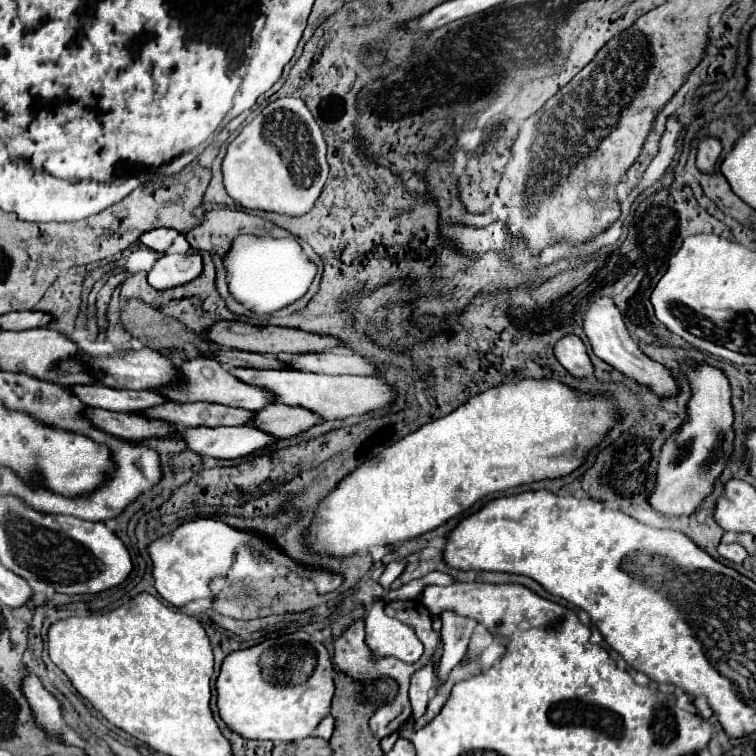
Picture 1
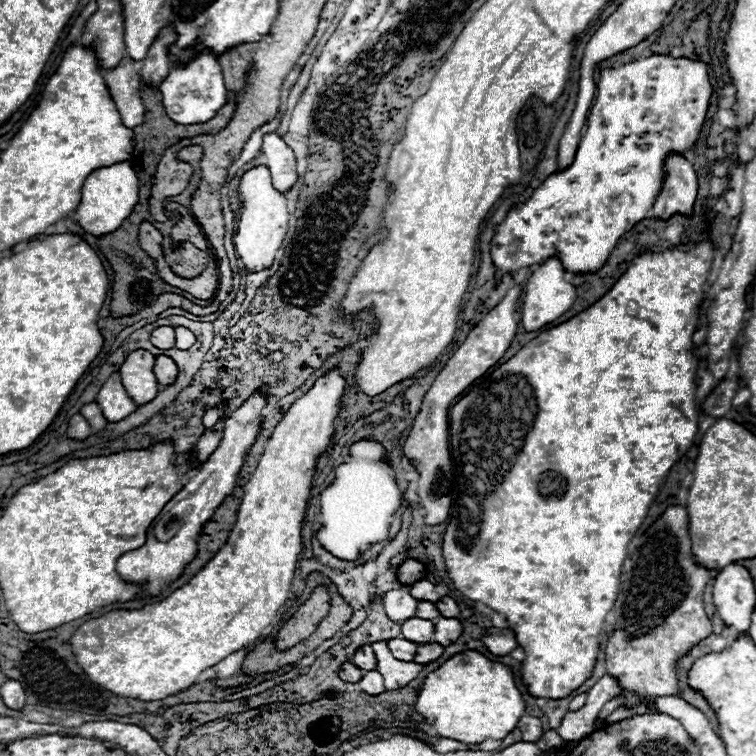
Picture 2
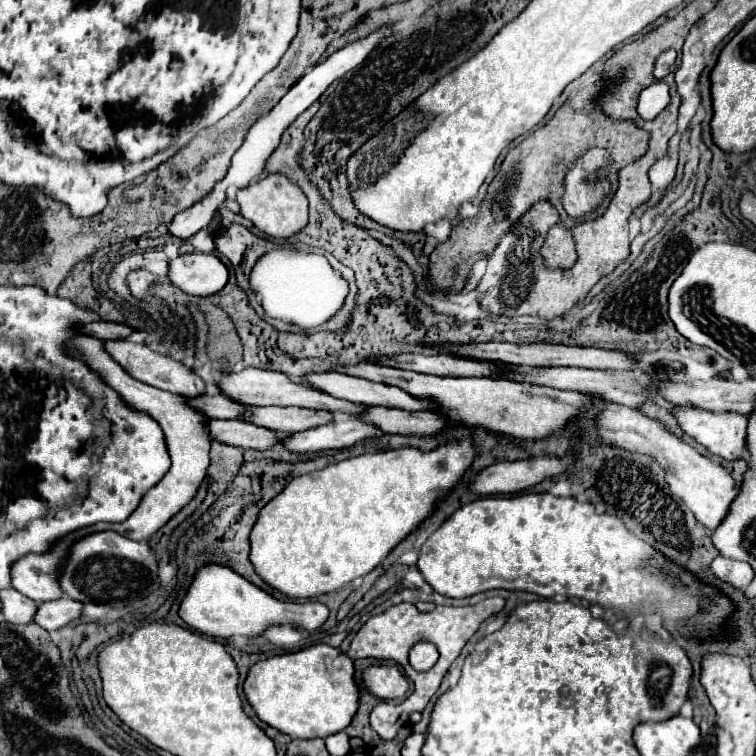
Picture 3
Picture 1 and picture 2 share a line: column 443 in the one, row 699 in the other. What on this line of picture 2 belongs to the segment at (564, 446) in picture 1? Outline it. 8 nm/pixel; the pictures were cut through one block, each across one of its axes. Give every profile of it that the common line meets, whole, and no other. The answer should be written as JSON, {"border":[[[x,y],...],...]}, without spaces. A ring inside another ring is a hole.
{"border":[[[466,650],[428,674],[418,694],[416,710],[438,730],[438,736],[478,744],[486,738],[502,740],[508,736],[518,726],[526,710],[526,702],[522,692],[516,688],[510,666],[492,662],[476,650]]]}

